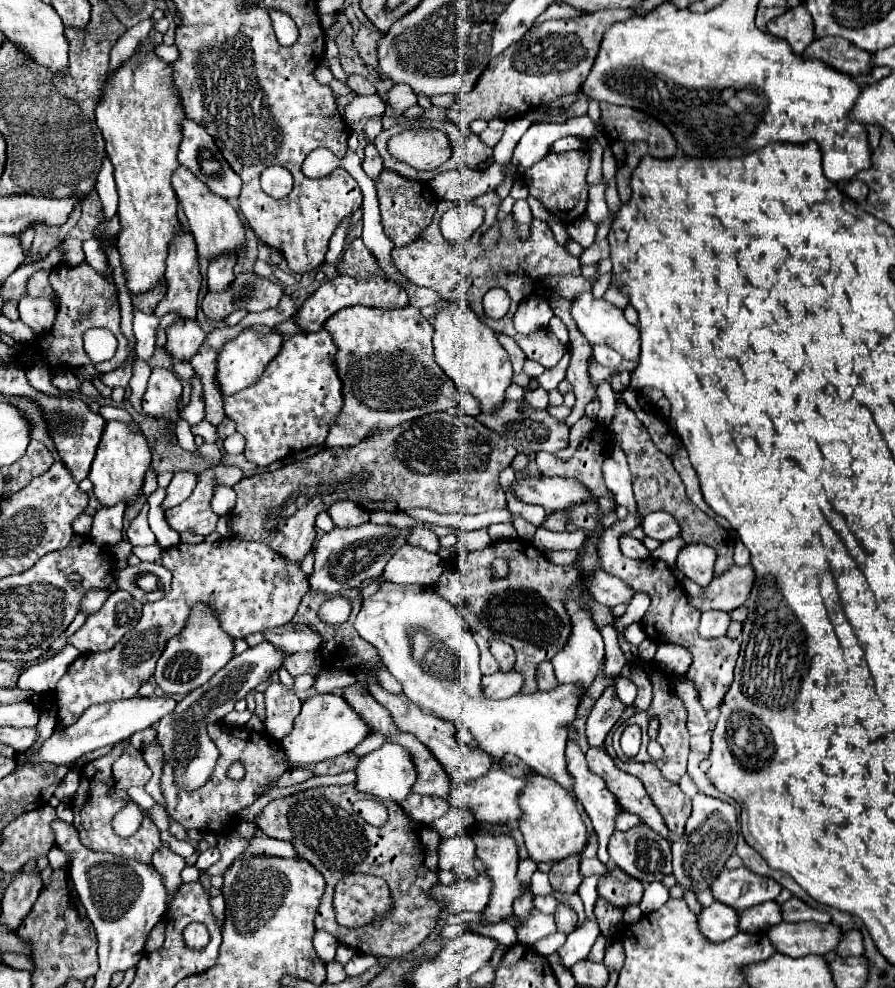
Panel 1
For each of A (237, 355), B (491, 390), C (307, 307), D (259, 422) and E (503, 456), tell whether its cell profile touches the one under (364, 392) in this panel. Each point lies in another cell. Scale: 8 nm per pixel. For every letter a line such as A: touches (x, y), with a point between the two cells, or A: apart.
A: apart
B: touches (432, 344)
C: touches (363, 306)
D: touches (341, 380)
E: touches (410, 419)

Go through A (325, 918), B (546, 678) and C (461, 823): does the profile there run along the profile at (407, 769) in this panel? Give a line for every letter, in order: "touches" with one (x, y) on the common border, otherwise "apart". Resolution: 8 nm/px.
A: touches (360, 791)
B: apart
C: apart

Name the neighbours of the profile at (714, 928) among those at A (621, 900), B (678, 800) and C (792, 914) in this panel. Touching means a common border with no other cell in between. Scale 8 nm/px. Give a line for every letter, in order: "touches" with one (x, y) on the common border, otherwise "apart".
A: apart
B: apart
C: apart

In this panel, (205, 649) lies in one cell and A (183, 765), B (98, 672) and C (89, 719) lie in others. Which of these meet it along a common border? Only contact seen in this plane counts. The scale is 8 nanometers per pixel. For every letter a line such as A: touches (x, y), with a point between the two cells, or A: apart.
A: touches (211, 677)
B: touches (186, 626)
C: touches (166, 694)

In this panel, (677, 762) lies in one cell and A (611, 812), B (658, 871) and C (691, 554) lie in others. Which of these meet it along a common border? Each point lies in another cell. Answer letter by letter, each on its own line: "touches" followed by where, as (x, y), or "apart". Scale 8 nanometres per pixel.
A: apart
B: apart
C: apart

